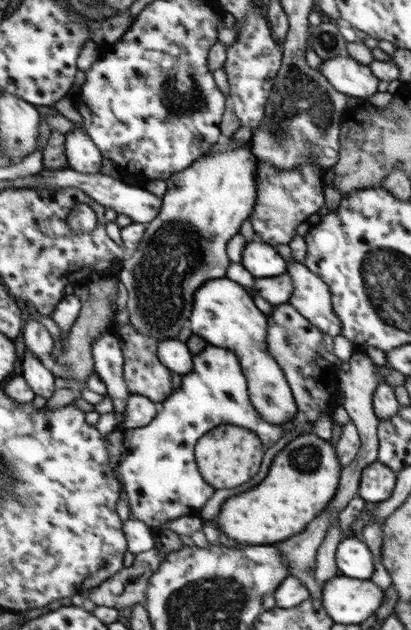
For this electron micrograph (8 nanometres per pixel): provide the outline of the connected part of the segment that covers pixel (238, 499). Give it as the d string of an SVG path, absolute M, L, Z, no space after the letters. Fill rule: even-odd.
M313 433L293 438L273 460L267 478L253 490L227 498L221 504L217 526L221 533L239 544L251 546L273 545L305 530L305 526L317 518L335 496L340 486L339 456L328 441Z

